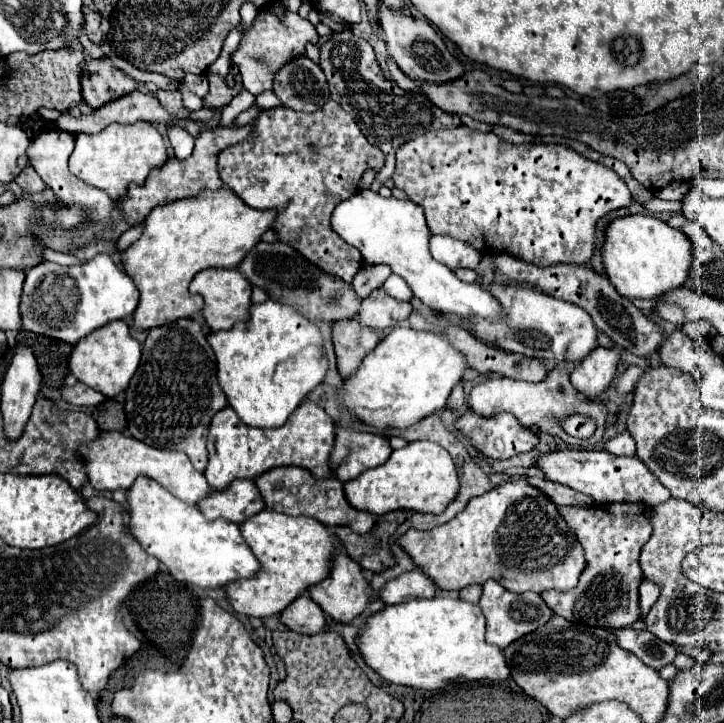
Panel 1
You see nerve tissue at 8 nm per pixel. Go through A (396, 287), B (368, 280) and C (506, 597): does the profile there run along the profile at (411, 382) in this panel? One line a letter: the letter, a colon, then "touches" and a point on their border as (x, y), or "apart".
A: apart
B: apart
C: apart

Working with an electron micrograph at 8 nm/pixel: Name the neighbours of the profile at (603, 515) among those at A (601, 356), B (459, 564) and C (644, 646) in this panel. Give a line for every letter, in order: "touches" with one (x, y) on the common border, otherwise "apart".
A: apart
B: touches (583, 554)
C: touches (620, 627)

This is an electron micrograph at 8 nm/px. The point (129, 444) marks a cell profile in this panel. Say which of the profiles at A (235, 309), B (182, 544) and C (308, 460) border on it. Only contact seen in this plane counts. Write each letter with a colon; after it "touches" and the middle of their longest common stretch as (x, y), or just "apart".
A: apart
B: touches (163, 488)
C: touches (207, 481)

